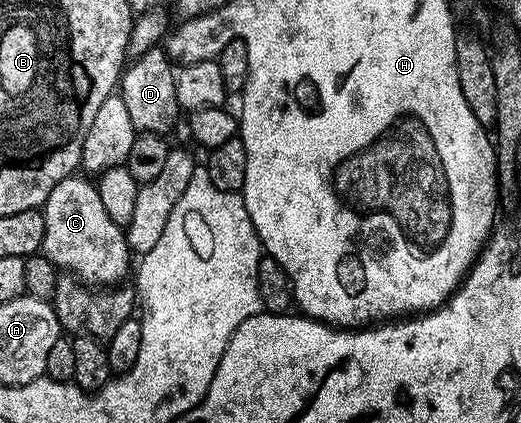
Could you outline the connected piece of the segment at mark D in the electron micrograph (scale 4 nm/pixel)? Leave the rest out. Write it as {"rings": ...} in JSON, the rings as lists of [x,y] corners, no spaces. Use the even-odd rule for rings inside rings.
{"rings":[[[160,48],[148,50],[132,61],[127,63],[118,83],[119,93],[126,100],[126,108],[130,111],[130,124],[134,124],[134,128],[141,134],[171,135],[176,121],[182,117],[176,91],[177,71],[173,63]]]}

